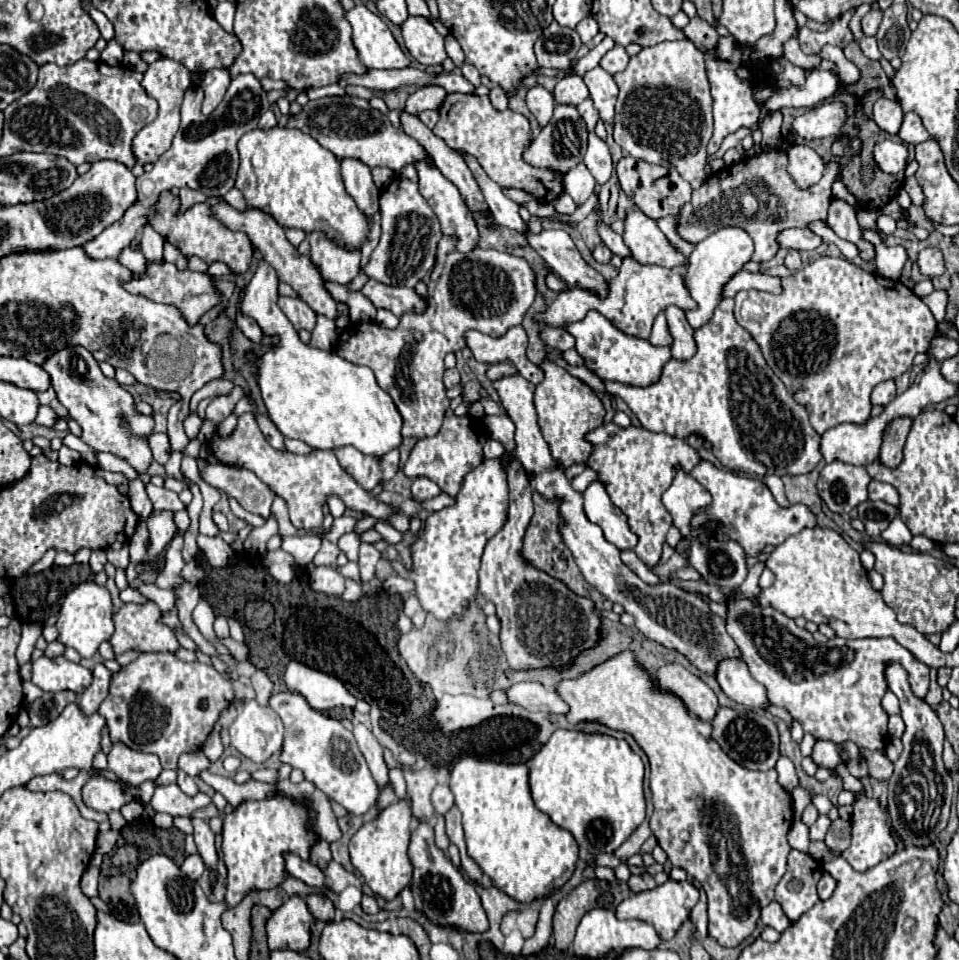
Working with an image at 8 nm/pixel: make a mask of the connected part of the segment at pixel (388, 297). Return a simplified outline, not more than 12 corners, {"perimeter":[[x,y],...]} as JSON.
{"perimeter":[[369,280],[361,292],[395,316],[423,314],[427,298],[415,288]]}

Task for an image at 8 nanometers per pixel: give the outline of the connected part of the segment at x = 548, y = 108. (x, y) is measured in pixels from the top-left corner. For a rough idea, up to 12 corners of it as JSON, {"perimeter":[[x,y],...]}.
{"perimeter":[[543,86],[527,92],[527,106],[543,128],[553,116],[555,100]]}

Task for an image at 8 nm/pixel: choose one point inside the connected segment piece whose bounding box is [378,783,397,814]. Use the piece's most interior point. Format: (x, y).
(387, 796)

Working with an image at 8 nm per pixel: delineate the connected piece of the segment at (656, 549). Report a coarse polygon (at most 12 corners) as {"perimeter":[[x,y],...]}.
{"perimeter":[[613,422],[587,432],[587,468],[653,568],[671,514],[661,494],[701,458],[685,440]]}

